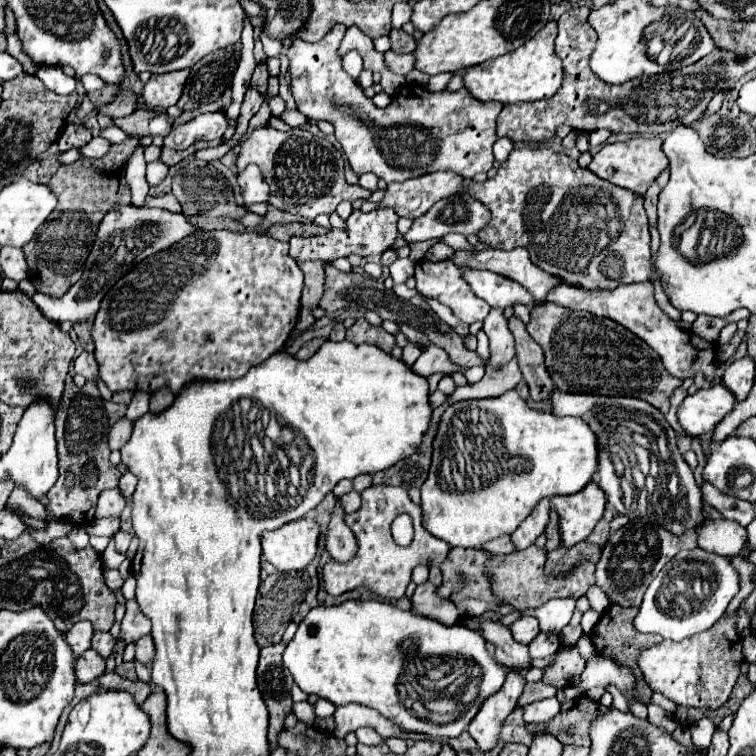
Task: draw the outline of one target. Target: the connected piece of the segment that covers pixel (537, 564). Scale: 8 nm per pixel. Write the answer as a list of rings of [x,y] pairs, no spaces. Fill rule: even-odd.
[[[530,546],[526,550],[516,550],[506,556],[492,556],[484,568],[486,576],[490,576],[492,592],[498,596],[500,604],[512,604],[516,610],[528,610],[528,608],[540,608],[552,598],[580,598],[588,592],[590,586],[596,584],[594,580],[594,564],[582,564],[578,570],[572,572],[572,576],[560,576],[560,578],[546,578],[544,574],[544,562],[546,562],[546,550],[538,550],[536,546]]]

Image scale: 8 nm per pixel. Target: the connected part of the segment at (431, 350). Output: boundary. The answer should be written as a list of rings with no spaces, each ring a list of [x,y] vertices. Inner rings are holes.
[[[430,344],[428,348],[422,350],[422,354],[416,360],[416,364],[412,366],[412,370],[416,374],[422,374],[422,376],[428,378],[430,374],[436,374],[436,372],[454,372],[454,370],[458,370],[458,366],[454,366],[450,362],[448,354],[442,348]]]

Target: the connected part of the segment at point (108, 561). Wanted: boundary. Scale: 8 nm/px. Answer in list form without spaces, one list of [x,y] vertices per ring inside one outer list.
[[[114,536],[110,538],[110,542],[101,556],[105,566],[110,569],[118,569],[122,561],[126,558],[124,554],[120,554],[116,551]]]

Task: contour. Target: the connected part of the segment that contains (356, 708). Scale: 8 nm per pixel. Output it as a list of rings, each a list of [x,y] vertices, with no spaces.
[[[362,704],[338,706],[334,712],[334,720],[336,720],[336,730],[334,730],[336,738],[344,738],[348,732],[358,730],[360,726],[374,728],[382,738],[406,736],[402,730],[396,728],[394,722],[388,722],[384,716],[380,716],[378,712],[374,712]]]

